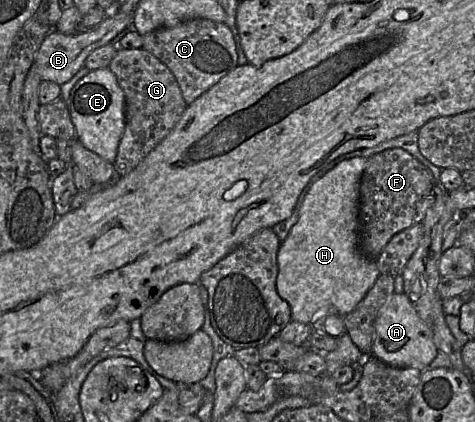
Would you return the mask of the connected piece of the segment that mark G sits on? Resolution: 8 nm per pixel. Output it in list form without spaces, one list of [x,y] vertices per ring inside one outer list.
[[[118,48],[108,68],[115,74],[125,96],[125,130],[121,137],[114,167],[118,176],[131,172],[174,128],[187,104],[180,86],[157,57],[140,49]]]

